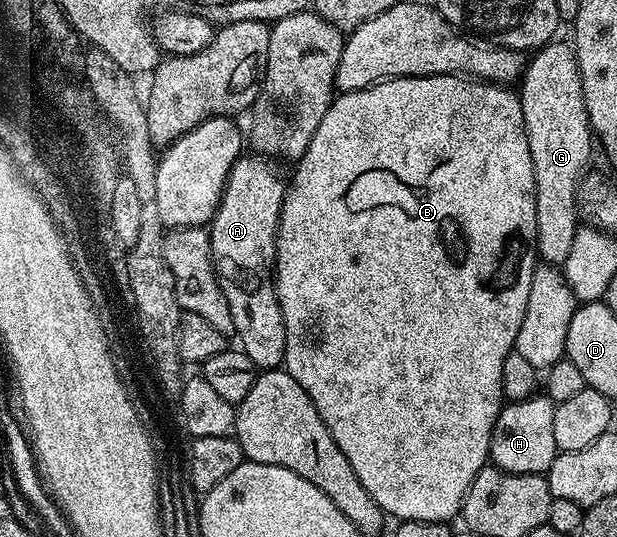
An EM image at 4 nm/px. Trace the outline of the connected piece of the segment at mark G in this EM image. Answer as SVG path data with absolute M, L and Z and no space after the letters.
M553 39L541 45L531 54L522 76L519 78L518 96L522 107L524 130L530 143L530 155L534 163L534 183L536 184L536 251L541 262L551 266L563 266L574 235L578 228L578 190L585 173L589 172L588 160L592 157L594 134L588 124L588 112L584 102L584 88L580 78L580 68L576 62L576 51L571 44L561 39Z

